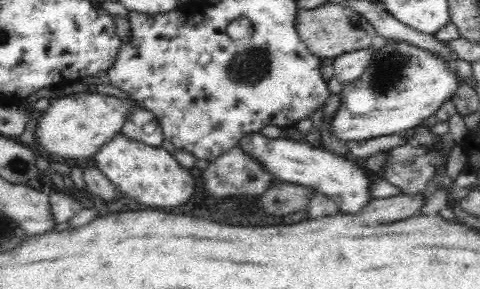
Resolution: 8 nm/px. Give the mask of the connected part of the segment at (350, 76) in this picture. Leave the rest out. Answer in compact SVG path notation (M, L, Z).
M368 46L362 50L355 50L337 56L333 62L334 74L343 84L358 80L365 73L368 65L371 65L373 54L378 50L374 46Z

